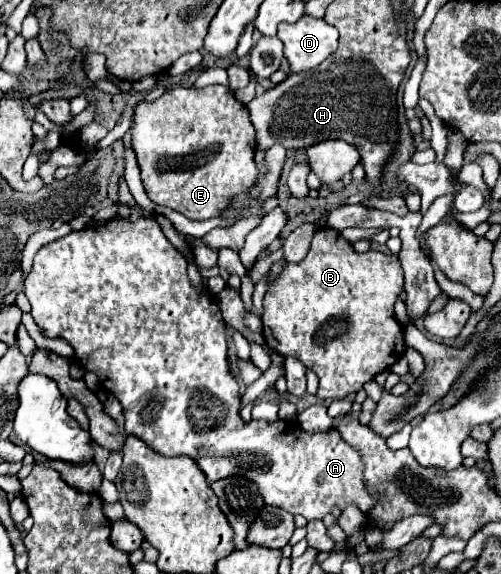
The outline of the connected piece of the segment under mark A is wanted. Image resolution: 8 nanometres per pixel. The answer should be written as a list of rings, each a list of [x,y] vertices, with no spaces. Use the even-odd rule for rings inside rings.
[[[142,215],[136,221],[130,219],[110,219],[106,223],[100,225],[88,225],[82,231],[72,231],[62,239],[56,239],[48,245],[44,245],[36,257],[34,257],[34,265],[30,275],[26,277],[24,283],[24,293],[32,305],[32,317],[36,319],[36,323],[44,329],[44,333],[48,337],[62,337],[66,339],[72,347],[74,353],[78,357],[78,363],[84,371],[94,371],[98,375],[100,385],[106,391],[112,391],[118,401],[124,407],[124,417],[126,417],[126,433],[132,433],[136,437],[140,437],[144,443],[148,443],[154,451],[158,451],[160,455],[166,457],[176,457],[176,455],[188,455],[192,459],[196,459],[198,467],[204,471],[204,475],[208,477],[208,481],[216,481],[222,477],[230,477],[230,475],[242,475],[246,479],[252,479],[258,487],[260,493],[264,497],[266,505],[272,507],[280,507],[292,515],[300,513],[304,515],[308,521],[310,519],[322,519],[324,515],[330,513],[330,509],[338,503],[342,509],[348,503],[356,503],[364,513],[368,513],[372,509],[372,497],[368,495],[368,491],[364,489],[364,481],[362,481],[362,461],[360,455],[356,453],[356,449],[352,449],[338,431],[332,433],[314,433],[308,435],[306,431],[300,429],[300,425],[294,423],[286,423],[286,421],[276,421],[276,423],[266,423],[266,421],[252,421],[252,423],[244,423],[238,407],[240,407],[240,393],[238,393],[238,383],[234,379],[234,375],[228,369],[228,361],[226,361],[226,323],[222,319],[220,307],[216,303],[216,299],[210,293],[200,293],[196,291],[186,275],[186,259],[184,255],[166,239],[160,223],[156,221],[156,217],[152,215]]]

